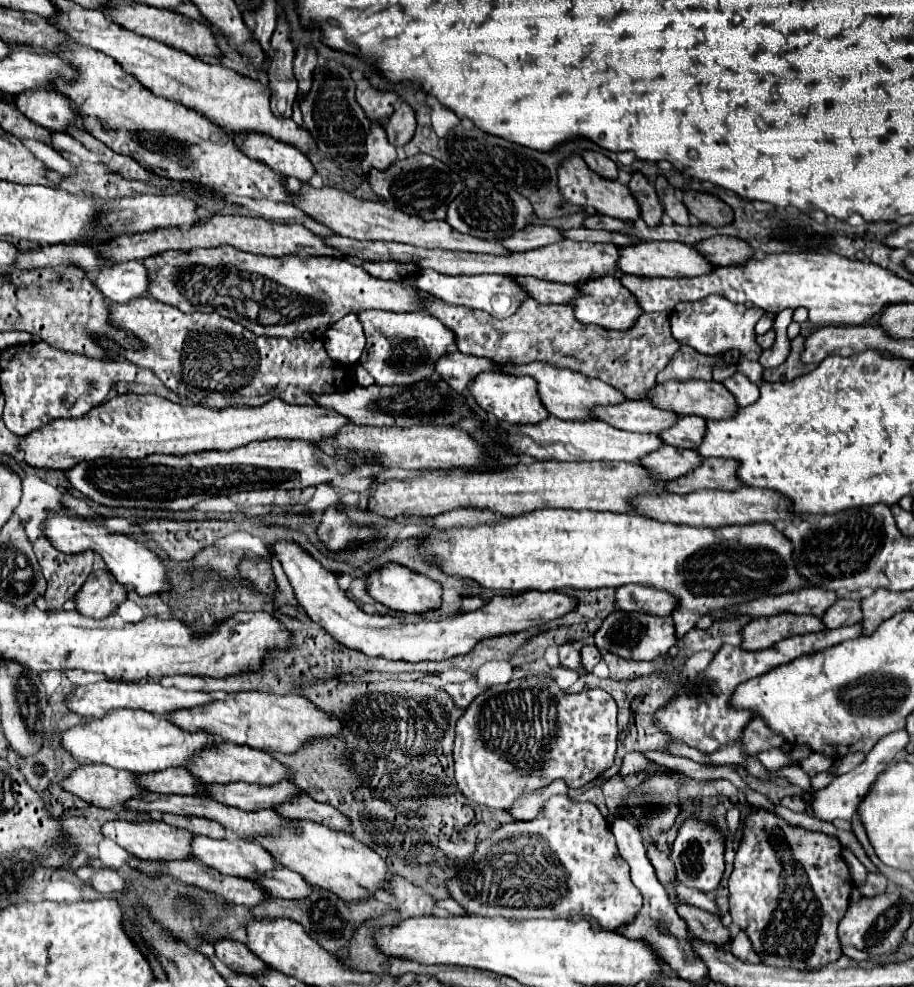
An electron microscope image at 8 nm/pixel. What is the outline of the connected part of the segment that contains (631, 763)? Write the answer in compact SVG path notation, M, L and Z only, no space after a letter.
M630 753L624 757L624 765L622 765L622 773L644 773L648 771L648 767L652 765L650 759L646 759L644 753Z

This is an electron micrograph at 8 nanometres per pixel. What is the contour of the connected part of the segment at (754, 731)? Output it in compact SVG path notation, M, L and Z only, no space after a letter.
M752 719L746 727L742 737L738 739L738 745L742 747L742 753L746 757L758 757L758 753L780 747L784 739L776 733L772 733L762 719Z

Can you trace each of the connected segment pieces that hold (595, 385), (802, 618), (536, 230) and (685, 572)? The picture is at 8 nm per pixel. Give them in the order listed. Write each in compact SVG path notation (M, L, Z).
M530 363L530 365L500 365L504 373L510 375L530 375L538 381L538 393L542 397L544 407L548 409L550 415L554 417L562 417L564 421L570 421L574 417L578 417L580 421L586 421L586 417L592 417L592 409L594 407L606 407L606 405L618 405L624 403L626 397L622 397L622 393L618 393L618 389L614 389L612 385L606 385L604 381L598 379L590 379L584 377L582 373L574 373L570 369L560 369L560 367L552 367L548 363Z
M780 613L770 617L752 619L742 629L742 647L748 651L768 649L770 645L800 633L822 631L822 619L816 615L796 615L796 613Z
M530 225L530 227L522 229L520 233L514 233L512 237L504 239L502 245L510 251L528 251L528 249L538 249L538 247L546 247L550 243L564 241L566 237L562 237L562 233L564 231L558 227Z
M540 509L540 511L532 511L526 515L518 515L518 517L510 517L504 523L486 523L486 525L474 525L474 527L452 527L452 529L442 529L442 531L432 531L430 537L424 543L424 557L436 557L442 571L448 575L458 575L458 577L468 577L478 581L482 587L488 589L510 589L510 591L530 591L530 589L538 589L538 591L558 591L564 587L572 587L572 589L598 589L598 587L622 587L628 583L644 583L650 585L652 589L662 589L662 591L670 591L674 593L674 597L678 597L678 609L674 609L672 619L676 625L676 635L684 637L690 627L694 627L698 623L698 619L702 619L708 613L714 613L718 609L728 609L730 605L740 605L742 601L752 601L754 597L768 597L768 595L782 595L782 593L792 593L794 589L802 589L802 585L806 581L802 581L802 577L798 577L798 569L794 565L794 547L790 543L790 539L784 537L784 533L776 531L774 525L770 523L758 523L758 525L744 525L744 527L718 527L718 529L700 529L700 527L690 527L690 525L674 525L674 523L660 523L648 517L638 517L634 513L610 513L610 511L566 511L566 509Z

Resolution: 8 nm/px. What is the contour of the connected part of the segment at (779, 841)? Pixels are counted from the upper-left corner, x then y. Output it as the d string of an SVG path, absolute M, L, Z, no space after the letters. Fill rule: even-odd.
M752 807L748 809L748 815L744 817L742 821L742 841L740 841L740 847L736 851L736 857L734 857L734 871L728 879L728 889L730 889L730 915L734 919L734 923L746 931L754 951L758 953L760 961L770 965L770 967L794 967L794 969L818 969L818 965L828 965L832 961L836 961L840 955L842 955L842 949L840 949L840 941L836 937L836 927L840 923L840 919L844 917L846 909L848 909L848 903L850 903L850 891L852 891L852 877L850 877L850 871L848 871L848 865L844 863L842 855L840 855L840 841L836 837L830 837L830 835L824 835L824 833L814 833L814 831L808 831L800 825L790 825L788 821L784 821L780 815L776 815L774 811L768 811L768 809L762 809L762 807Z

